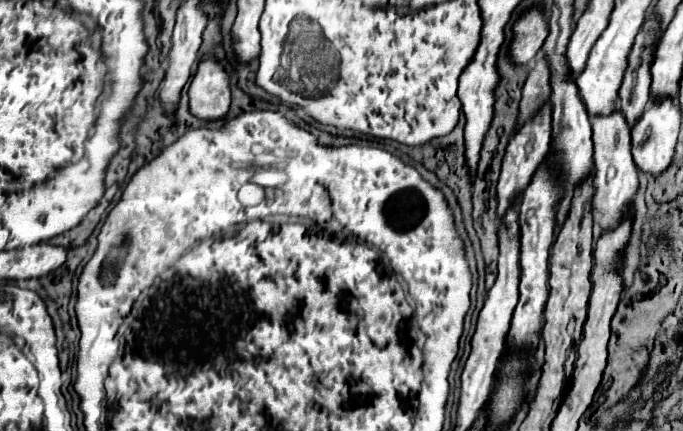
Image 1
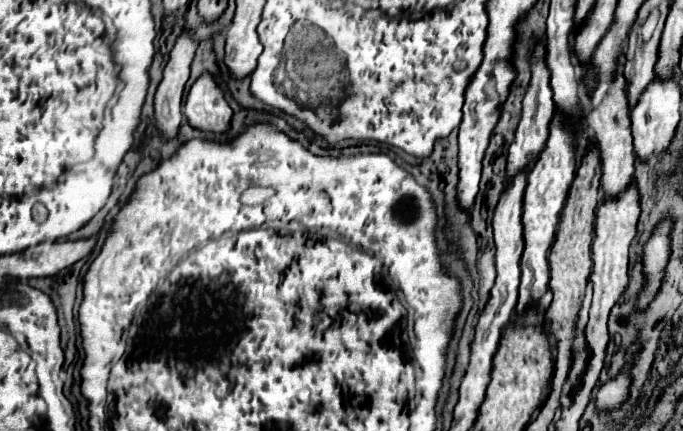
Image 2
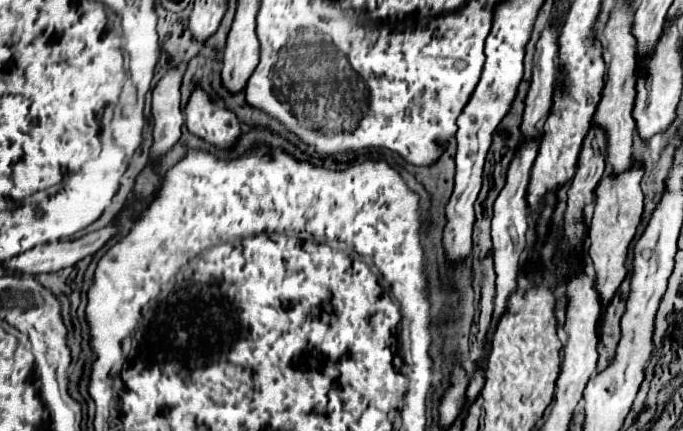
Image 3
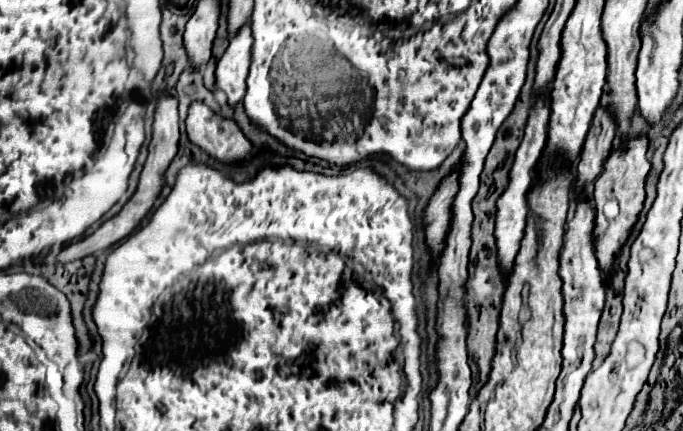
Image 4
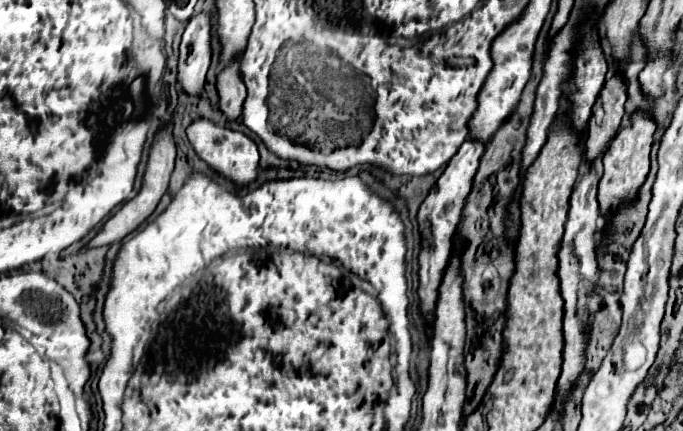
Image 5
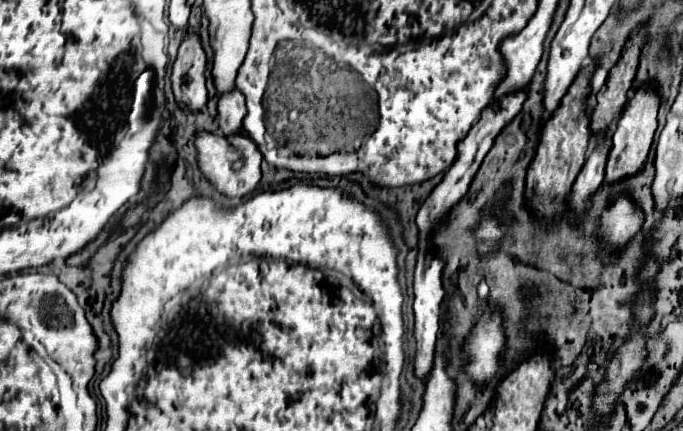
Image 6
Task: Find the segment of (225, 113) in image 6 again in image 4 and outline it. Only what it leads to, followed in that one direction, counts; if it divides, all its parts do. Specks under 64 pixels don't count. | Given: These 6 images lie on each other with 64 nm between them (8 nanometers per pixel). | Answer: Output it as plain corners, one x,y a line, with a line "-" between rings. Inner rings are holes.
250,26
242,28
240,34
230,40
228,50
216,68
216,86
226,94
228,106
236,106
246,96
246,76
250,66

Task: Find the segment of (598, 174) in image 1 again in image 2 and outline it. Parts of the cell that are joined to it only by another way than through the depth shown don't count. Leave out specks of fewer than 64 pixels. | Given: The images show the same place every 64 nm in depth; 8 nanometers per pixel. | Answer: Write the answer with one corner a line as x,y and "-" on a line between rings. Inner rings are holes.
622,68
616,72
616,76
610,82
608,92
604,94
602,102
586,114
586,124
590,126
590,132
594,130
596,144
602,158
602,192
604,196
622,192
634,178
634,146
632,146
632,122
630,122
630,108
628,108
628,96
624,94
624,74

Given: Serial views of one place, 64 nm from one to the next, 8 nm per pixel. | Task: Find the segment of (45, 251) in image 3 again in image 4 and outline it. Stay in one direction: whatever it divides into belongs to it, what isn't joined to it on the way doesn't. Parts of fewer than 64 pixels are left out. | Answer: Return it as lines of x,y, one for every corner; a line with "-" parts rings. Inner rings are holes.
160,98
160,104
156,108
156,120
154,120
154,134
152,134
152,142
148,146
148,160
144,164
144,170
140,174
140,184
138,184
138,190
134,192
134,196
124,204
124,208
112,216
110,220
106,220
94,234
86,236
84,240
80,242
74,242
70,244
68,248
62,248
58,254
52,254
52,256
40,256
40,258
34,258
34,262
48,262
48,260
54,260
54,262
72,262
72,260
78,260
78,258
84,258
88,254
94,254
94,252
100,252
116,242
120,242
122,238
126,238
140,222
142,218
152,210
154,202
158,200
162,188
164,188
164,174
170,166
170,162
174,160
176,152
178,152
178,138
180,138
180,132
178,132
178,100
176,98

